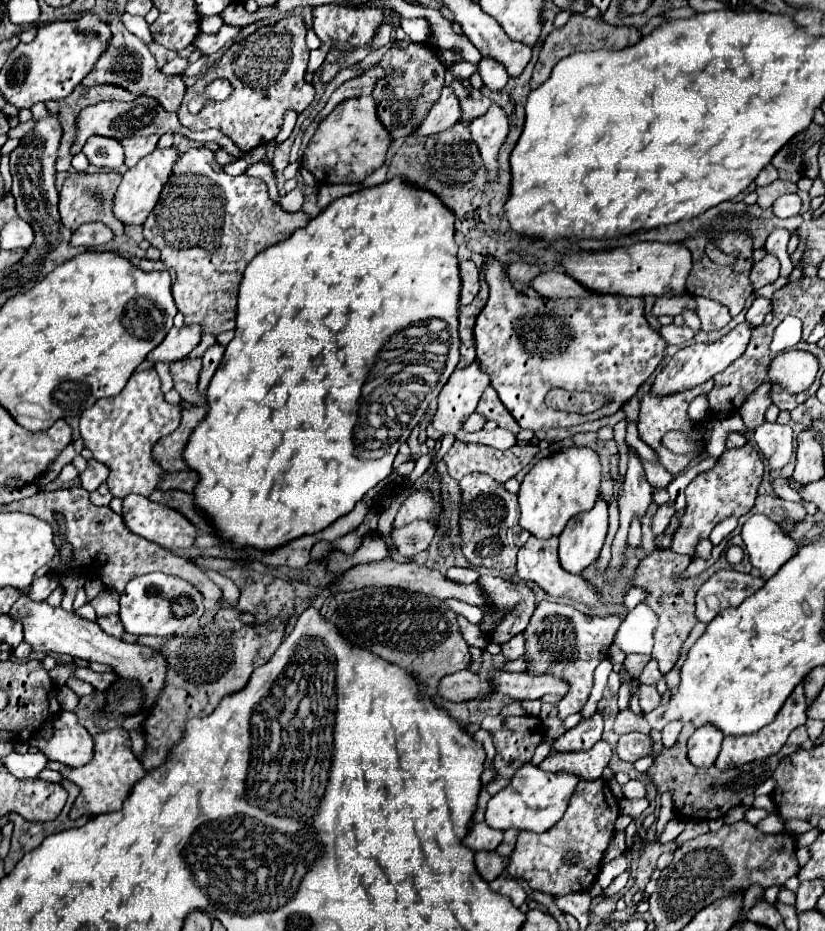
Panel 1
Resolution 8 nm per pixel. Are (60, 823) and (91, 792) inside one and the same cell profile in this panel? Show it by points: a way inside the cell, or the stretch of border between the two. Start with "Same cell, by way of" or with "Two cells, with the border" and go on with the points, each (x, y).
Two cells, with the border (69, 815), (69, 818), (71, 820), (79, 819), (81, 816), (87, 814), (93, 816)

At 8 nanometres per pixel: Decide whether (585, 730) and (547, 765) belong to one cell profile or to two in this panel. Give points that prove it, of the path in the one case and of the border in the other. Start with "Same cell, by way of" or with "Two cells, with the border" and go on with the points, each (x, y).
Two cells, with the border (552, 751), (587, 751), (588, 749), (591, 749), (602, 738)

